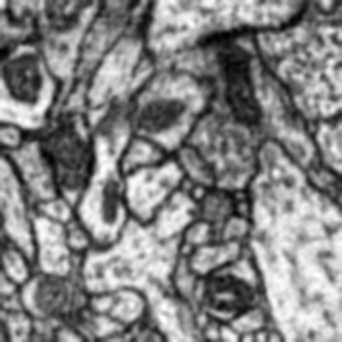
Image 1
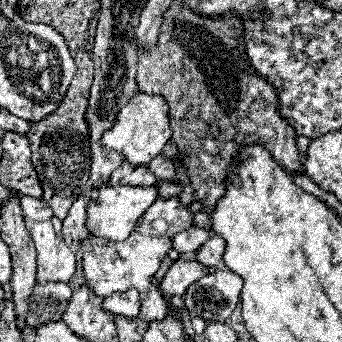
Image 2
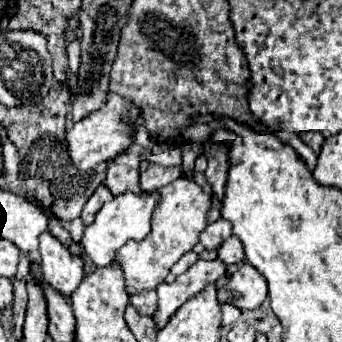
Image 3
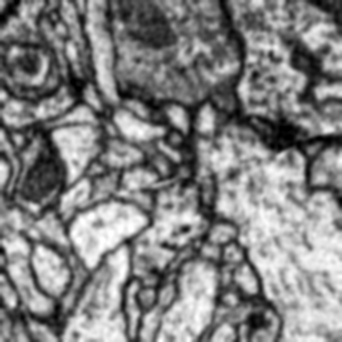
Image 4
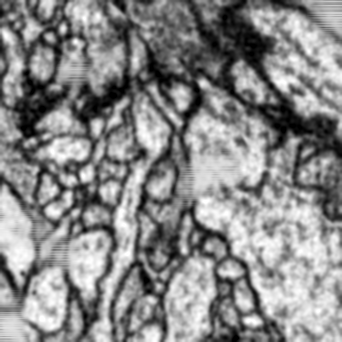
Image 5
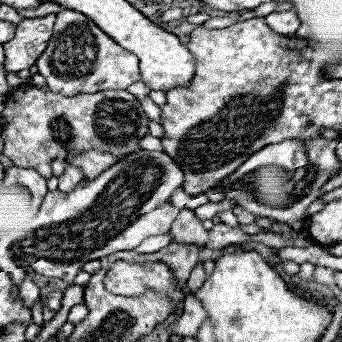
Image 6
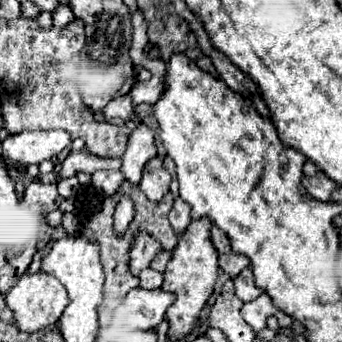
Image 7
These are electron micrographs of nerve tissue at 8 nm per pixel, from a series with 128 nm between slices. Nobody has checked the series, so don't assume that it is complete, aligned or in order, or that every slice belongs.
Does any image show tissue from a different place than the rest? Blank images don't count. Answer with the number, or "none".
6

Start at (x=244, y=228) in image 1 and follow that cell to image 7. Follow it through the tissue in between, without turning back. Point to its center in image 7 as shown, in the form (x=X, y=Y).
(x=231, y=263)

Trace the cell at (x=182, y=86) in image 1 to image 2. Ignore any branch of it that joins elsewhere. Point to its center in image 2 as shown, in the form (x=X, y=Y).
(x=143, y=129)

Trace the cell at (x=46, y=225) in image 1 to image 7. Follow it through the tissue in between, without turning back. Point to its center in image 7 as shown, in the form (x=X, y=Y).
(x=38, y=300)

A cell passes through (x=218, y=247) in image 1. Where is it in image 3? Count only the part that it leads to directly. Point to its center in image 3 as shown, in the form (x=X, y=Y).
(x=172, y=297)

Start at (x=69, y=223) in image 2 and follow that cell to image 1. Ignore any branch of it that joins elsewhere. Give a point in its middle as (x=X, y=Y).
(x=78, y=240)

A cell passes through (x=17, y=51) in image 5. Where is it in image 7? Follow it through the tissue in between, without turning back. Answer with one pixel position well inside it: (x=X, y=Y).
(x=10, y=12)

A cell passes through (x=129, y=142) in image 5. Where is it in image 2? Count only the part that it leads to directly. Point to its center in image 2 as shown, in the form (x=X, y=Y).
(x=163, y=167)

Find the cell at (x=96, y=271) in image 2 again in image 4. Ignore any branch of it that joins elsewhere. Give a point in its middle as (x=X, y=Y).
(x=179, y=222)

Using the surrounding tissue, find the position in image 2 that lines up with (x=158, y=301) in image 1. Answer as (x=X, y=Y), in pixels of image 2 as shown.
(x=153, y=302)

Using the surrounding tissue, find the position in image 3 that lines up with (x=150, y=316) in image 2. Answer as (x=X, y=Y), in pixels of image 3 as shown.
(x=165, y=321)

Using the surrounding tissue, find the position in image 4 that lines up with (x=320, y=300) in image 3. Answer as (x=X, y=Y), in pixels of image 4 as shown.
(x=316, y=293)

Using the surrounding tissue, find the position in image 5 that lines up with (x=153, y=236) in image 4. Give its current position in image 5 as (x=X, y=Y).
(x=146, y=251)

